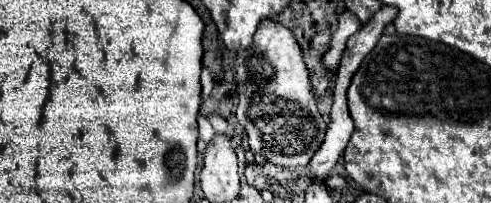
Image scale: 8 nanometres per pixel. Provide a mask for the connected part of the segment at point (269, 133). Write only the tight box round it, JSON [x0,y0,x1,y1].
[236,19,326,169]

